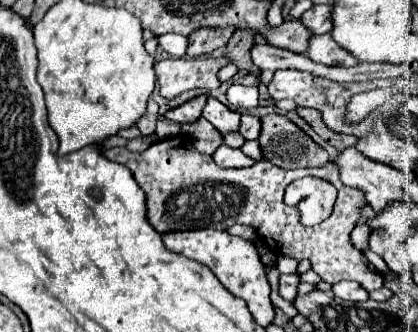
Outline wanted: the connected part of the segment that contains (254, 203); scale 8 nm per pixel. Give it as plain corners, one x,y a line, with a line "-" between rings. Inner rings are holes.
186,135
156,141
142,153
132,153
126,147
112,147
104,155
110,161
126,165
134,179
140,179
140,189
146,195
148,221
160,235
188,229
226,231
232,223
250,225
266,239
266,245
274,253
294,257
296,261
308,259
322,281
330,285
342,279
358,281
366,291
374,291
384,285
382,273
370,267
370,261
350,241
350,231
362,217
360,209
366,207
364,193
344,185
340,181
340,171
332,161
324,167
288,171
262,159
248,169
222,169
214,163
212,155
198,153
-
306,175
328,179
338,189
338,199
330,219
322,221
318,227
304,227
300,217
294,215
294,209
284,203
284,187

